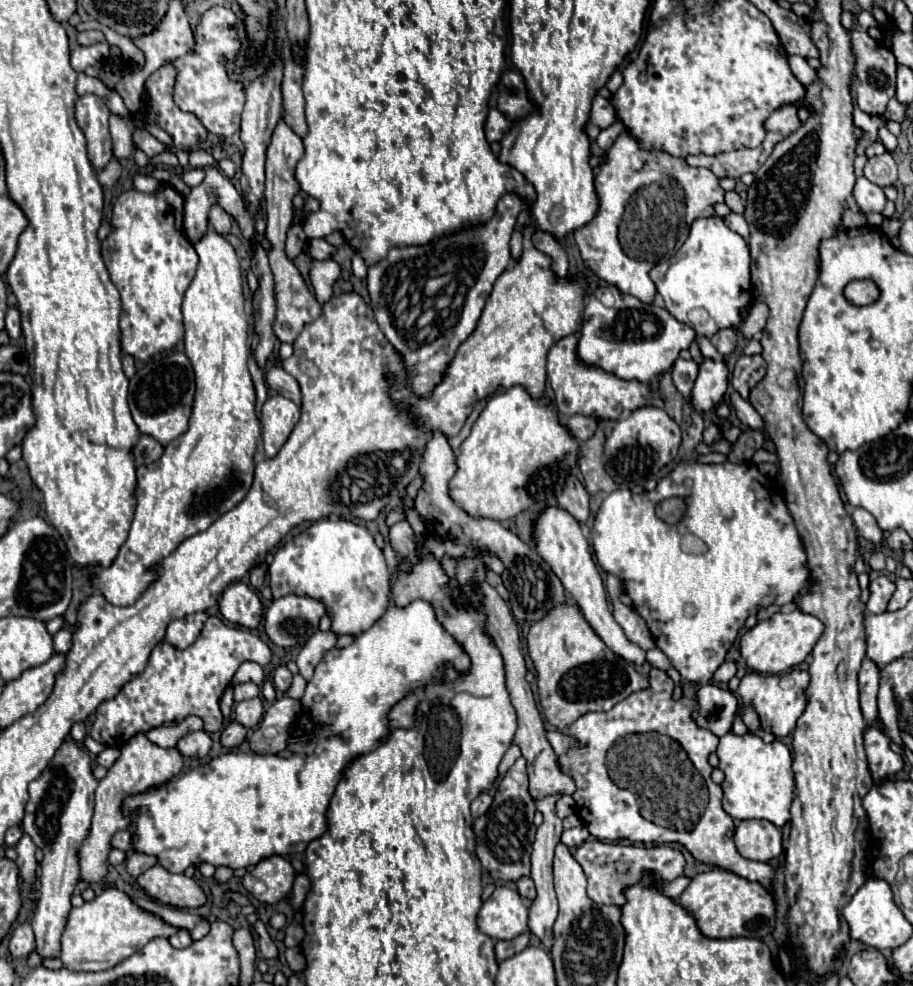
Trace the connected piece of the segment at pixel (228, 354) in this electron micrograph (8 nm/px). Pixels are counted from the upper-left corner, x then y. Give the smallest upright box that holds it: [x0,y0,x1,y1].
[92,228,260,606]

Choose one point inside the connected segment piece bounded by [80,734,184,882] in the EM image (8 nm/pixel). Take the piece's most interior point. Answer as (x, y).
(141, 763)

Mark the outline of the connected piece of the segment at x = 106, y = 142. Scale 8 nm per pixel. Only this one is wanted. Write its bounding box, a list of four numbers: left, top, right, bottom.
[76,94,112,168]

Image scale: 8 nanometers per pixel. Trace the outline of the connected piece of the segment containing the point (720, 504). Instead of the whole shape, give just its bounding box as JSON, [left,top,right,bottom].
[592,462,808,684]

